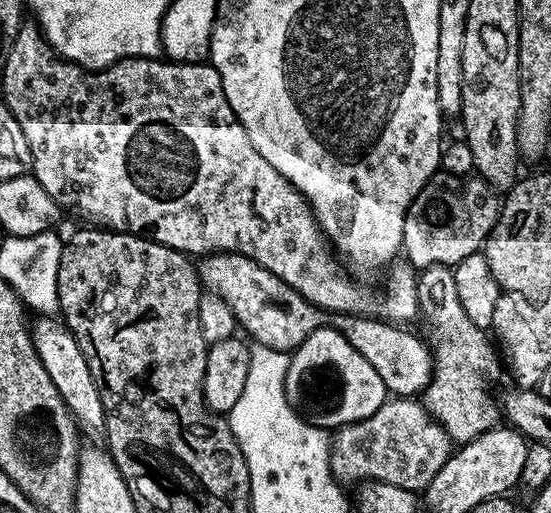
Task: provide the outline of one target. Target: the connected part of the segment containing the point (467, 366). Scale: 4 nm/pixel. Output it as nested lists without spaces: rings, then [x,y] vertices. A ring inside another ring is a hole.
[[[449,265],[423,269],[416,277],[416,285],[419,319],[428,327],[426,340],[432,354],[432,381],[424,388],[422,403],[429,415],[439,421],[451,441],[457,445],[469,444],[501,423],[502,408],[497,397],[495,400],[488,393],[487,376],[499,368],[501,370],[502,364],[489,333],[474,326],[466,310],[462,310],[454,271]]]

